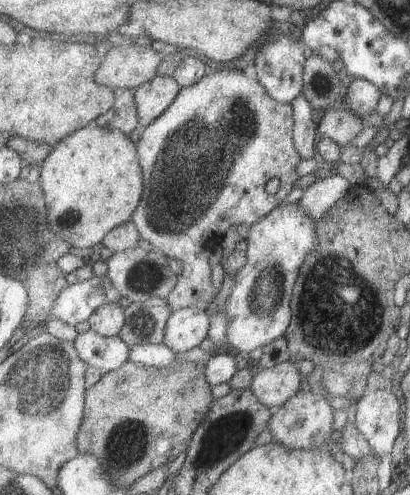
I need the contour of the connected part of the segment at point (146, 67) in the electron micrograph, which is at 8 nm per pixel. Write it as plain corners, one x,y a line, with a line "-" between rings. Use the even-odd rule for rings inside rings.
139,42
113,47
96,73
99,85
138,89
158,75
164,54

